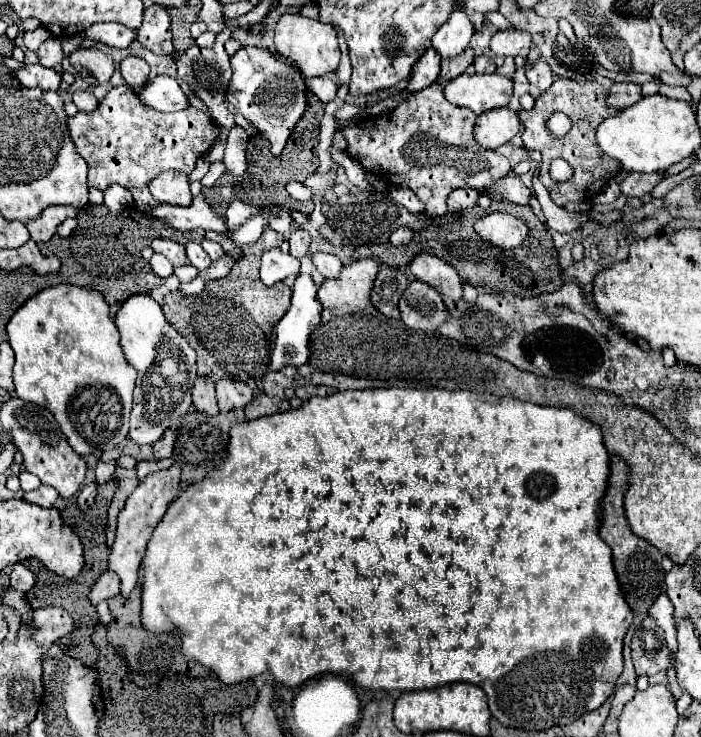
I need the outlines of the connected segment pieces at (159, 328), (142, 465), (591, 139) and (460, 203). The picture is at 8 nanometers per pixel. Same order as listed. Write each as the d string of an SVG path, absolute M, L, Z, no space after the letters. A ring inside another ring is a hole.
M147 293L131 295L119 309L115 325L121 333L123 353L137 369L129 439L137 445L155 443L191 407L191 387L197 379L197 353L165 319L161 305Z
M161 459L161 461L139 461L139 463L135 465L137 479L139 479L139 481L143 481L147 475L157 473L157 471L161 471L161 469L169 467L169 465L171 465L171 461L173 461L173 459Z
M557 77L555 83L551 85L551 89L545 91L545 93L541 93L541 97L535 101L533 111L529 111L529 113L527 111L519 111L519 119L521 119L521 125L523 125L523 131L521 131L523 145L525 145L525 149L537 149L537 151L541 151L541 155L543 155L541 181L549 189L551 199L559 207L565 207L569 201L585 201L585 199L595 197L599 191L605 189L605 185L613 177L617 177L621 173L619 161L607 157L599 149L599 145L595 141L595 129L597 129L597 125L601 121L605 121L609 115L617 113L617 109L613 109L613 107L609 107L605 103L607 89L597 89L597 87L601 87L601 85L581 85L577 81ZM591 91L595 93L595 97L589 97ZM553 111L563 111L573 121L571 131L565 137L561 137L561 139L553 139L547 133L547 129L545 129L545 121L547 121L547 117ZM555 157L565 159L573 167L573 177L567 183L559 183L559 181L551 179L551 175L549 175L549 165L551 165L551 159L555 159Z
M455 189L455 193L451 193L447 199L449 211L461 211L461 209L475 205L475 203L477 203L477 191L475 189Z

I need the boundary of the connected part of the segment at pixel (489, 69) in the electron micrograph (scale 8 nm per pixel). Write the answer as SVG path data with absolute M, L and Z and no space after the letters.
M477 57L473 65L477 73L495 73L495 63L491 57Z

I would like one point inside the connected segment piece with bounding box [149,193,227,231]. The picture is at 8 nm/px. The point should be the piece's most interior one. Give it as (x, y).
(198, 215)

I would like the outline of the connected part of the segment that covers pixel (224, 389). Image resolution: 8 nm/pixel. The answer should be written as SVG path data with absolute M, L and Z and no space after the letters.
M231 379L217 381L217 401L221 411L231 411L239 407L243 409L251 399L253 399L253 391L245 383Z

